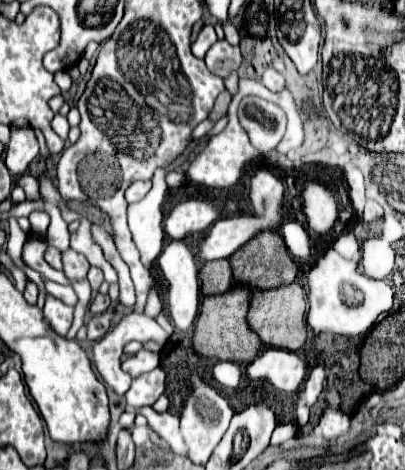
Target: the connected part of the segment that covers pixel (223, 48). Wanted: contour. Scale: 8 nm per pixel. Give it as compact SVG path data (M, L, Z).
M218 40L206 54L206 66L212 74L228 78L242 66L242 52L238 46L230 46L226 40Z

